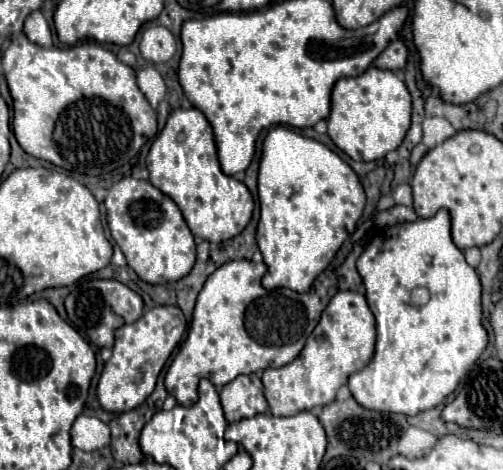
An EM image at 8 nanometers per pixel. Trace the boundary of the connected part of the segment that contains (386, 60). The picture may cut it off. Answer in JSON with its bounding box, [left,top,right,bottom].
[374,39,408,71]

